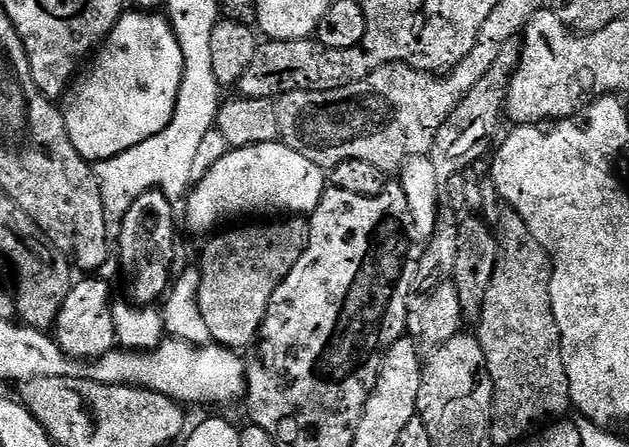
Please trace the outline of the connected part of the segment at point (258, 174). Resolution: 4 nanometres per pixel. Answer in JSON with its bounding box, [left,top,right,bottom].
[185,140,328,235]

